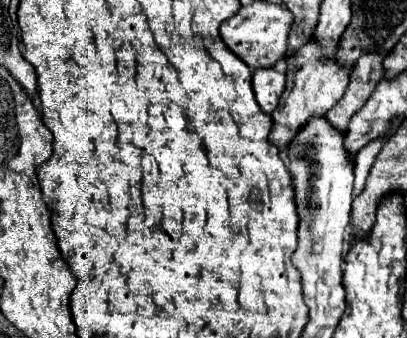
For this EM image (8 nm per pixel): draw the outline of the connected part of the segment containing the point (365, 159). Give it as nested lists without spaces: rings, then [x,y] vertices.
[[[388,137],[384,139],[376,139],[372,143],[368,143],[358,155],[356,155],[356,165],[354,165],[354,183],[353,183],[353,193],[360,194],[365,187],[366,177],[368,177],[368,171],[376,159],[376,155],[380,153],[382,145],[388,141]]]

